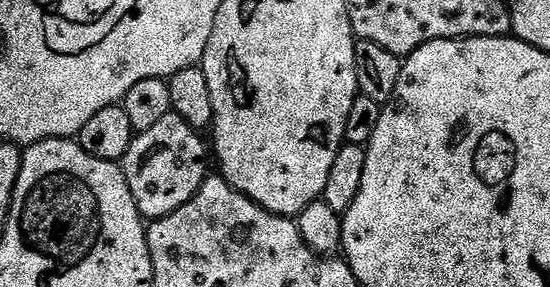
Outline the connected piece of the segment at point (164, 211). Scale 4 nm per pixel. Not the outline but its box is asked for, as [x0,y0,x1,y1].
[120,111,208,219]

